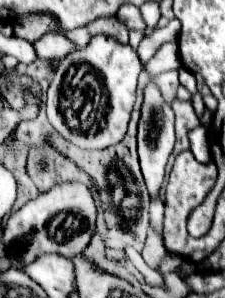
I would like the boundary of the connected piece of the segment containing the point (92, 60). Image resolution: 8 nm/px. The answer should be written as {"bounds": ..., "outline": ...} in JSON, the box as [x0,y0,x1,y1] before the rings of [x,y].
{"bounds":[47,36,141,150],"outline":[[[95,36],[87,48],[67,54],[55,70],[47,92],[47,118],[51,126],[71,144],[83,150],[103,150],[119,144],[135,104],[141,62],[137,52],[109,36]]]}

